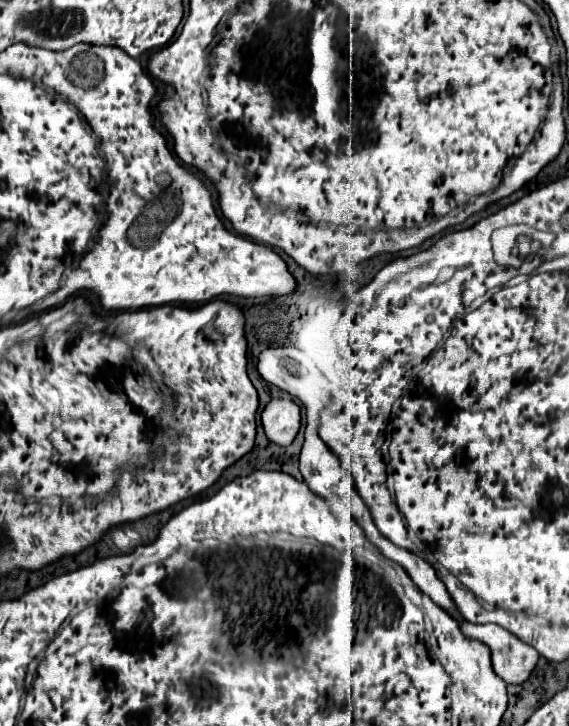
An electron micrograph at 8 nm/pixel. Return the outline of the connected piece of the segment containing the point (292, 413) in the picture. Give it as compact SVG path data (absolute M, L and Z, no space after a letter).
M290 396L272 398L262 412L262 426L270 442L292 444L300 428L300 406Z

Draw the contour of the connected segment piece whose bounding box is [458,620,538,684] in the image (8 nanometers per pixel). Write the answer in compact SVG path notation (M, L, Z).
M458 620L464 636L484 642L492 652L492 668L506 684L522 684L538 662L538 652L496 624Z

